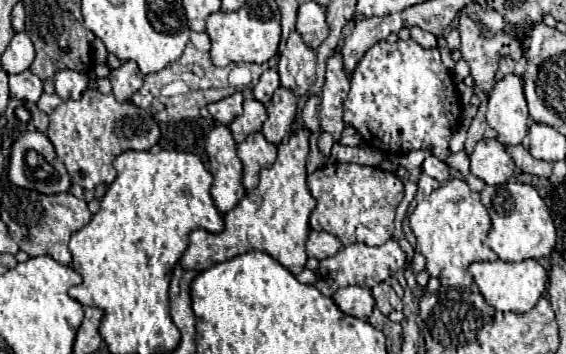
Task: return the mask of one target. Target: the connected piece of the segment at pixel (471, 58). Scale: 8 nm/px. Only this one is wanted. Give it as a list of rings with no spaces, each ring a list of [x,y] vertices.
[[[460,16],[458,30],[460,30],[460,40],[462,40],[460,52],[462,52],[462,58],[470,66],[470,76],[474,78],[474,84],[486,94],[492,92],[496,84],[494,72],[498,68],[500,58],[510,56],[518,60],[522,56],[520,42],[514,42],[510,34],[496,34],[494,38],[484,40],[480,36],[482,28],[476,22],[472,22],[468,16]]]

